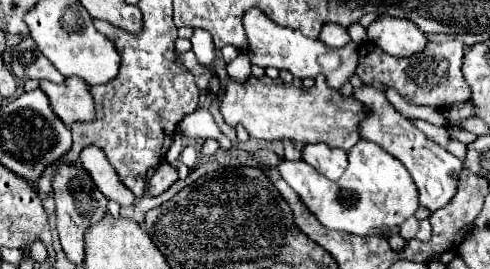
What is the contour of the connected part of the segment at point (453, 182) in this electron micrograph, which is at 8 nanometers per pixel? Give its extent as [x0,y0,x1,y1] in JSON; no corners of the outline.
[353,86,463,214]

